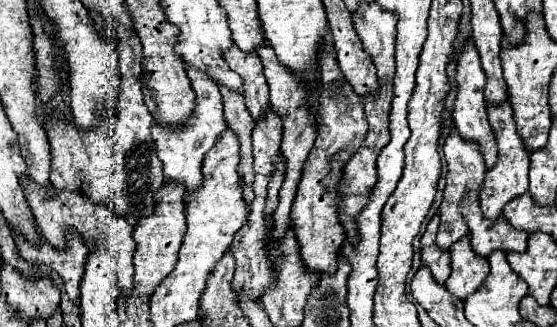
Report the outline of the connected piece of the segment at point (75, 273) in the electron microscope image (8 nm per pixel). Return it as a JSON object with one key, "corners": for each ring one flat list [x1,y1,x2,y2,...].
{"corners":[[74,234,68,240,68,246,64,252,56,252,44,240,40,244,42,246,38,248,22,242,22,248,20,248,22,258,26,258,26,262,32,266,38,264,48,268,48,272,54,272,64,284,64,290,68,292,70,300,76,304,80,298,80,282,82,282,82,274,84,274,84,266,90,250,86,248,86,244,82,244,78,234]]}

